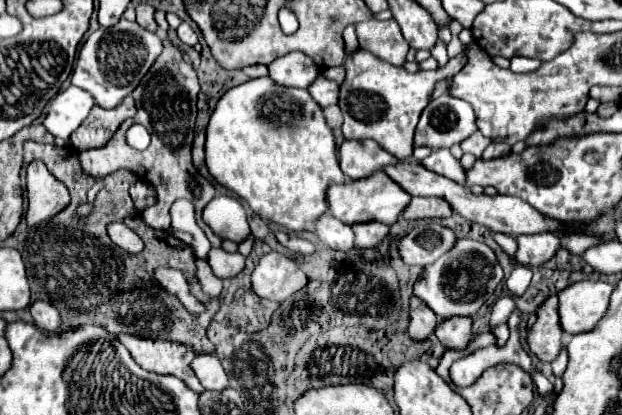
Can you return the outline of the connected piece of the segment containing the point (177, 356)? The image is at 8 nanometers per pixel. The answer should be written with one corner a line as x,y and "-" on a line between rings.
120,334
118,340
128,348
132,358
150,372
172,374
186,382
186,386
194,392
204,390
200,382
194,378
190,368
192,356
196,356
194,348
182,342
168,342
168,340
144,340
130,334

